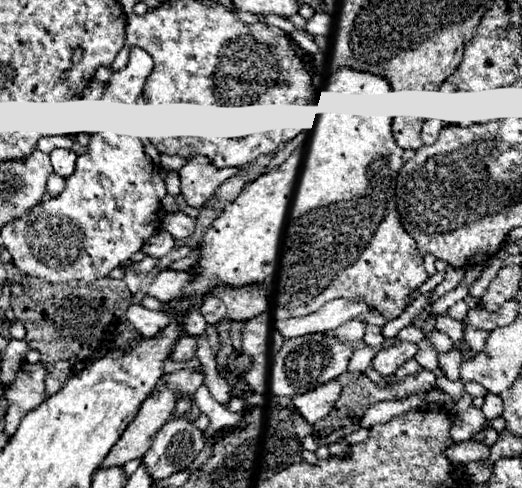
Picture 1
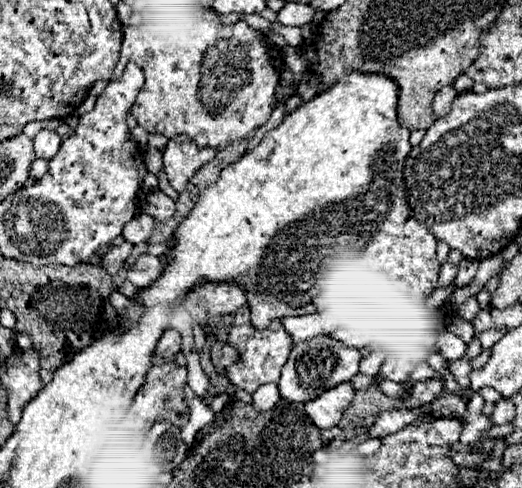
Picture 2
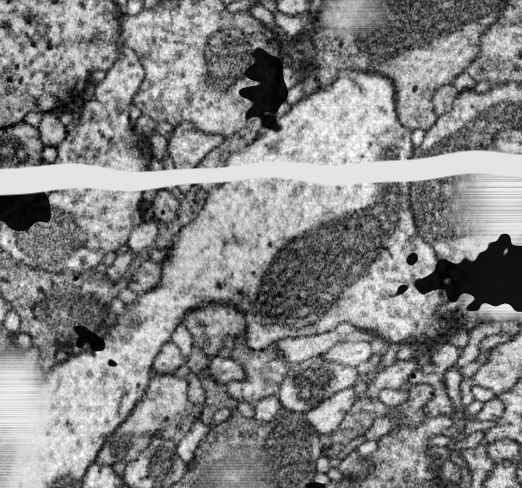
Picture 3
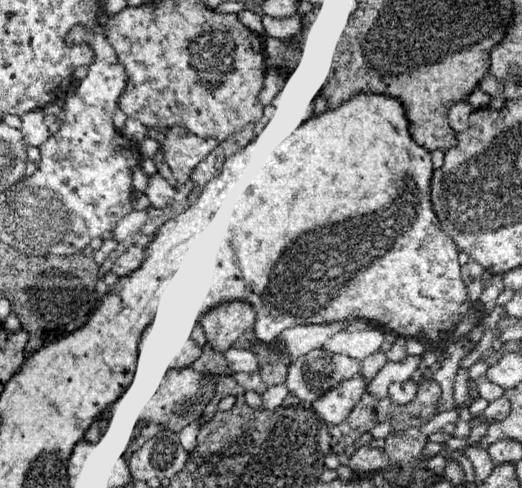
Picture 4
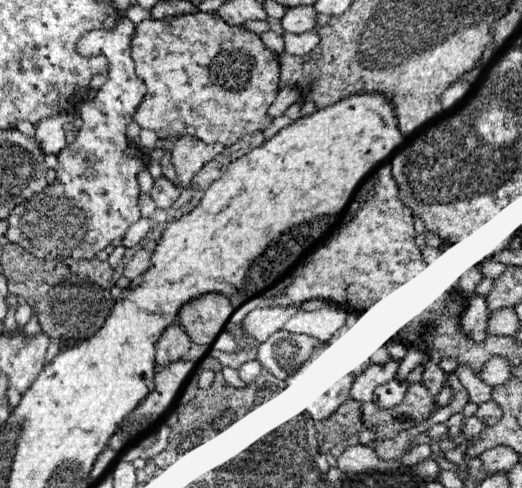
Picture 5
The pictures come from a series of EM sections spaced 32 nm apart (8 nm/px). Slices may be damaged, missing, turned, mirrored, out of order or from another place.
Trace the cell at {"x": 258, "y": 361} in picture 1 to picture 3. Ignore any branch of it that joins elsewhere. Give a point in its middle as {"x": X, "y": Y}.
{"x": 265, "y": 371}

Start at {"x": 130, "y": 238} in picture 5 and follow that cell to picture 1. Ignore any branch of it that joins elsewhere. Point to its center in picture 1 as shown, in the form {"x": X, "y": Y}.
{"x": 156, "y": 248}

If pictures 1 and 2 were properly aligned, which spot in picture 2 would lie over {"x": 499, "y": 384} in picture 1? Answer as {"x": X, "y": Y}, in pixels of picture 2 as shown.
{"x": 510, "y": 387}

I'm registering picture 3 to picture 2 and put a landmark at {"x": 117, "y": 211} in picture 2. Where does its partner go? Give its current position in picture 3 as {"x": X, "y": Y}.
{"x": 126, "y": 218}

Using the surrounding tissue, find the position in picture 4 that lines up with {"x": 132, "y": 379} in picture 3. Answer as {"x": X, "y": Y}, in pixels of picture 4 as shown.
{"x": 119, "y": 360}

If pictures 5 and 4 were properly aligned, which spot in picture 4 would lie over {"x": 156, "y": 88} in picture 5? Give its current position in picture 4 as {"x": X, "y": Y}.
{"x": 137, "y": 76}

